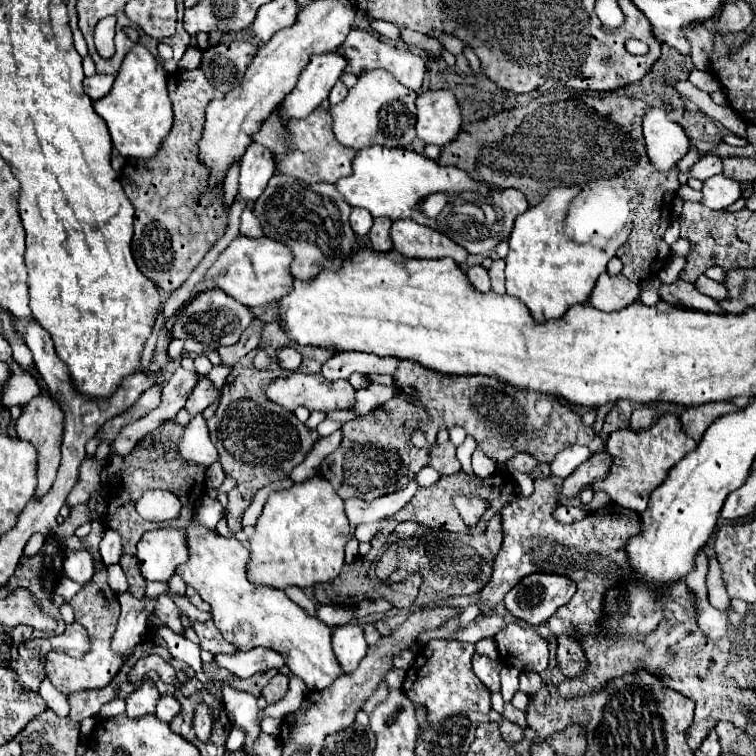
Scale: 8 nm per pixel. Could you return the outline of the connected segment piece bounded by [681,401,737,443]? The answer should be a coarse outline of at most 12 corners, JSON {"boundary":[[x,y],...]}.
{"boundary":[[729,401],[687,407],[683,431],[701,441],[705,429],[725,413],[737,411]]}

